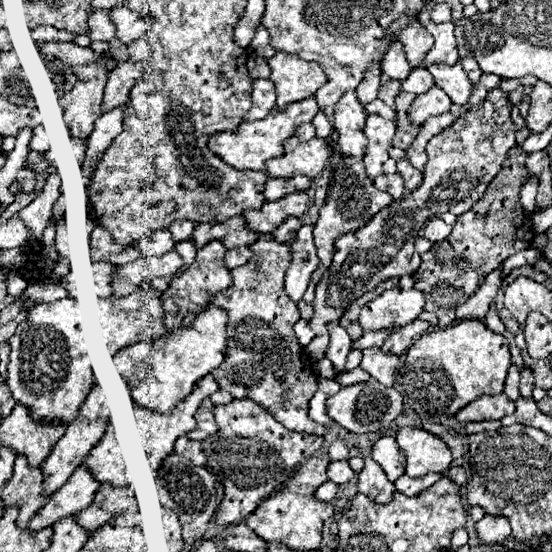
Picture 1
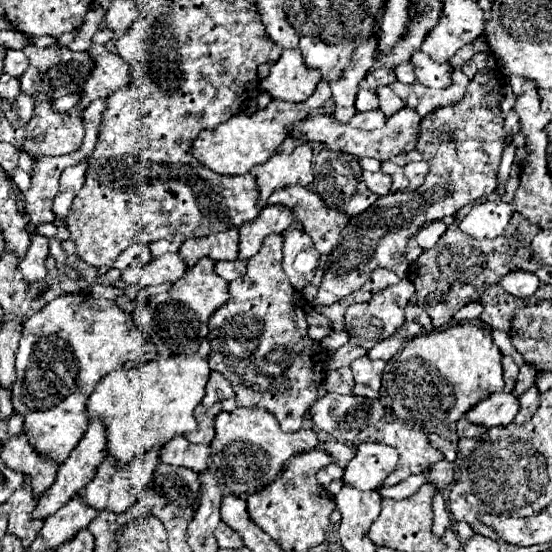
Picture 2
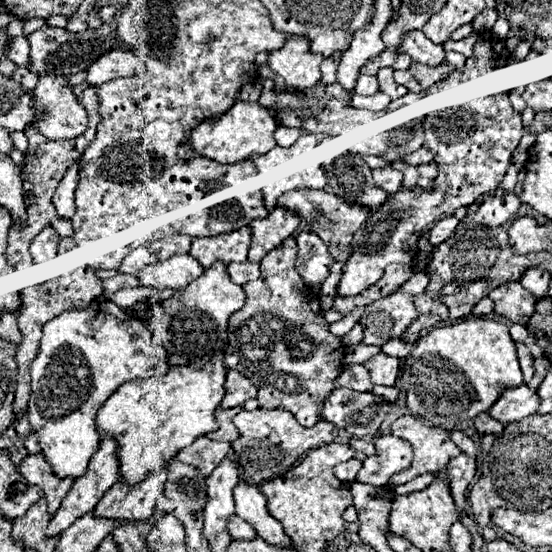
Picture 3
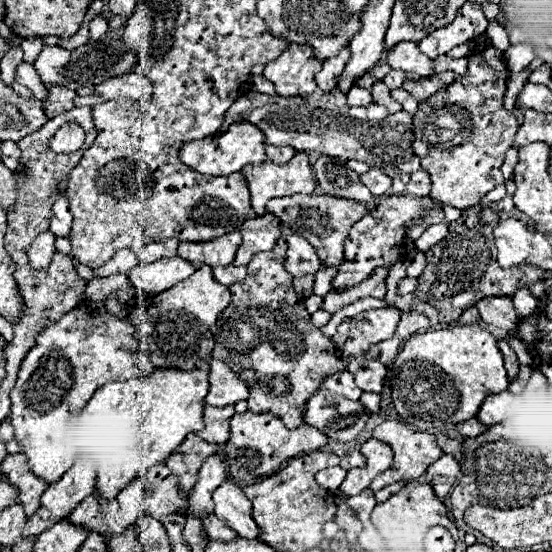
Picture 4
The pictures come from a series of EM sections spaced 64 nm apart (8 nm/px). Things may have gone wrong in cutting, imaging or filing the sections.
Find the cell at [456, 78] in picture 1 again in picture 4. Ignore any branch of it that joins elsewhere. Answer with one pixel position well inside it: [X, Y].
[407, 57]

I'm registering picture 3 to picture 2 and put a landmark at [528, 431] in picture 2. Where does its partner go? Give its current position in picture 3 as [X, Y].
[546, 426]

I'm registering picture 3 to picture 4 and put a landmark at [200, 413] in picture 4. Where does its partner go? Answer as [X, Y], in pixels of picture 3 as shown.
[216, 413]

